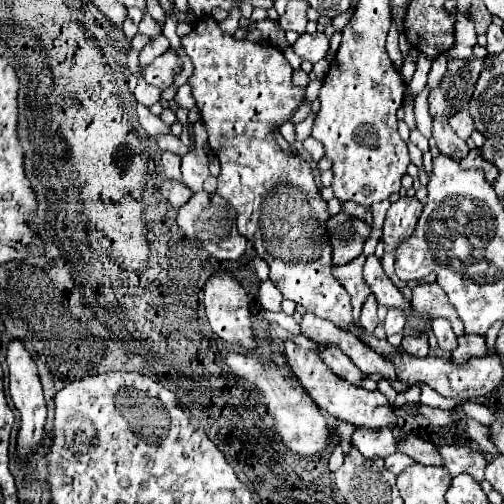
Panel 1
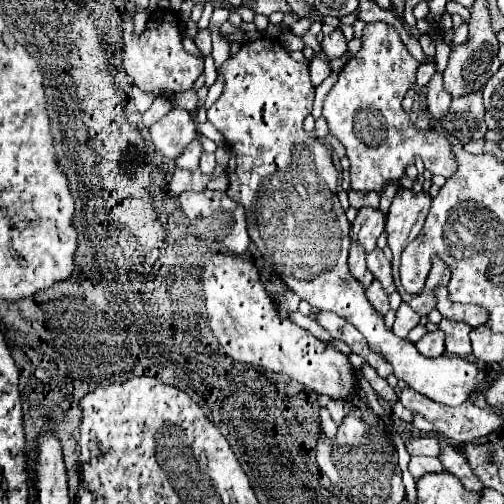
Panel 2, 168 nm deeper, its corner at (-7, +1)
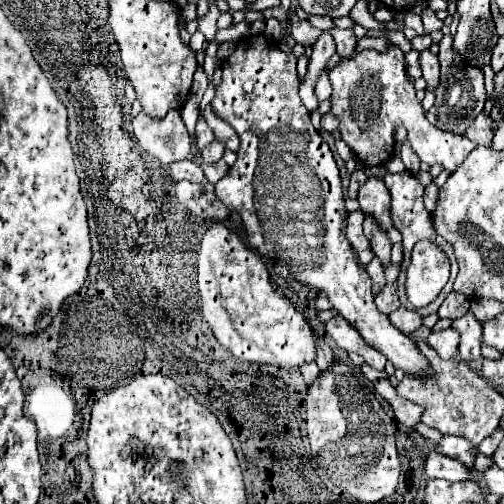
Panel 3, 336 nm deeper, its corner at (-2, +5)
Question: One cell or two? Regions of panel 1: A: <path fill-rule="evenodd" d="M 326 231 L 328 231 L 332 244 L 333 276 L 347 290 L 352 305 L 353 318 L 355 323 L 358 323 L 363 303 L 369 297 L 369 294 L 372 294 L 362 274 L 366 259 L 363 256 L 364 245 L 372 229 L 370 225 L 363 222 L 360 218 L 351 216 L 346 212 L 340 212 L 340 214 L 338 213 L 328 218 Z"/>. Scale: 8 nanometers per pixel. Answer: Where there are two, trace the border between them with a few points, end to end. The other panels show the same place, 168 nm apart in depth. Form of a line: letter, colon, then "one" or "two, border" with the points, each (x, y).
A: two, border (362, 256), (360, 255), (347, 263), (334, 267)

